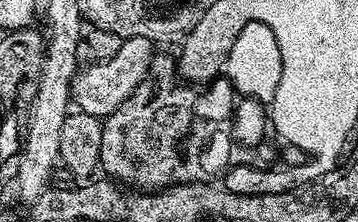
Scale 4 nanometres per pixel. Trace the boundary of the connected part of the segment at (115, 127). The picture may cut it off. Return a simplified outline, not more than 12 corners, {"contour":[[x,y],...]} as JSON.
{"contour":[[177,57],[103,117],[103,175],[136,190],[176,184],[192,108]]}

